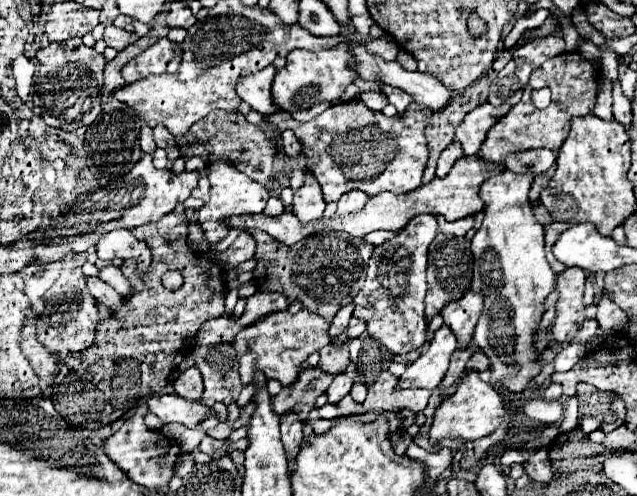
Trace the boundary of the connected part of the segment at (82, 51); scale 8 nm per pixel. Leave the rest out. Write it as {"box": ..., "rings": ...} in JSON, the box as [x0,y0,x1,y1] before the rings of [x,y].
{"box":[34,37,104,131],"rings":[[[80,37],[68,39],[64,43],[50,43],[40,47],[36,53],[36,73],[34,73],[34,105],[42,109],[42,119],[50,127],[60,127],[66,131],[76,131],[82,125],[90,125],[102,111],[102,81],[104,81],[104,55],[96,53],[94,47],[86,47]]]}

